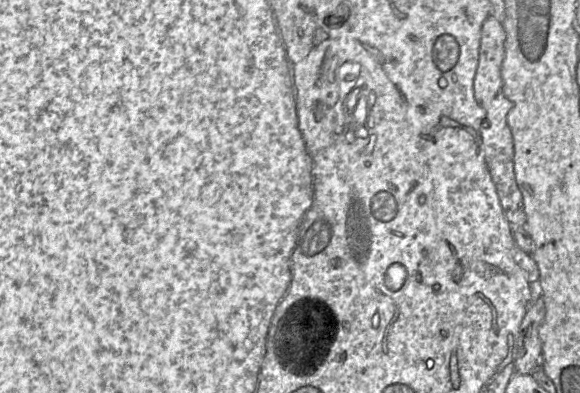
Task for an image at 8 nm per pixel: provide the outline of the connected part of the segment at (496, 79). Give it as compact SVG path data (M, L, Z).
M488 16L481 28L479 59L473 81L474 97L484 110L484 118L480 126L485 162L501 207L511 226L523 226L526 223L523 196L518 188L514 174L514 146L507 116L513 104L503 92L501 66L505 52L505 31L495 17Z

